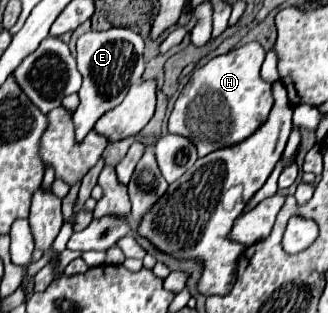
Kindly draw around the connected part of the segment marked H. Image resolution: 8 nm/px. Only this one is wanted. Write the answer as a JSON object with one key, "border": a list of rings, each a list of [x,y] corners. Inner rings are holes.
{"border":[[[247,43],[197,67],[169,115],[169,133],[191,137],[199,157],[247,139],[267,119],[273,107],[271,85],[259,75],[263,59],[263,47],[259,43]]]}

